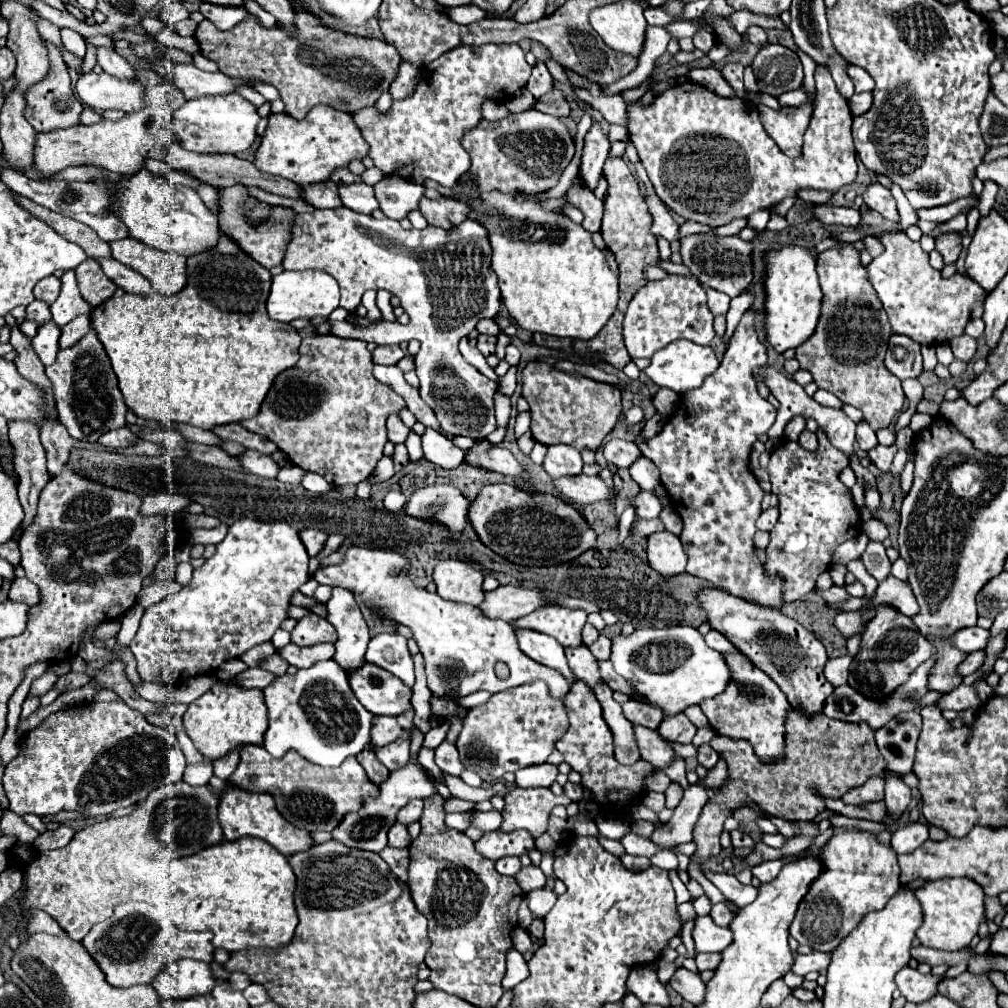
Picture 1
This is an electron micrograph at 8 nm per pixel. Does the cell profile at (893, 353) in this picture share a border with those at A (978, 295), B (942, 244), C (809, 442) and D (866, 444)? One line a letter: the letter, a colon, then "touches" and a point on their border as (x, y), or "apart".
A: touches (907, 336)
B: apart
C: apart
D: apart

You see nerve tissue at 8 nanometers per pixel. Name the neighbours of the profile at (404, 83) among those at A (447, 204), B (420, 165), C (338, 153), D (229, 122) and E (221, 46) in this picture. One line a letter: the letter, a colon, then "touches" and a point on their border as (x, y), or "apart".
A: apart
B: touches (412, 90)
C: apart
D: apart
E: touches (395, 75)

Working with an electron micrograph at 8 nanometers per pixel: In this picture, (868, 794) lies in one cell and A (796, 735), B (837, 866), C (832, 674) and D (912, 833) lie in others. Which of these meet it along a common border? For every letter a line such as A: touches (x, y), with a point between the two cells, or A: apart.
A: touches (860, 784)
B: apart
C: apart
D: apart

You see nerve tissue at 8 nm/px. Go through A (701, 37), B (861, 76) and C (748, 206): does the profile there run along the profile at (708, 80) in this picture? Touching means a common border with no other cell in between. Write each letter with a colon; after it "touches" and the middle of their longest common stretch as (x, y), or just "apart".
A: apart
B: apart
C: touches (710, 90)

